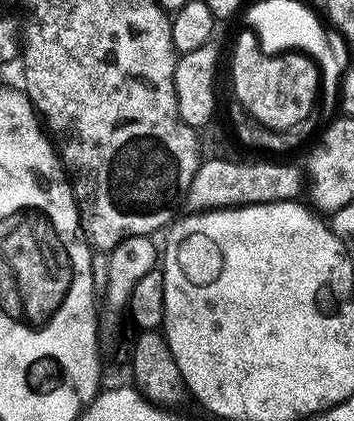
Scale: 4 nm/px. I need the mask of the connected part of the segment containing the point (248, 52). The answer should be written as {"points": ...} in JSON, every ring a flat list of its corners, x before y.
{"points":[[243,28,241,29,239,35,235,38,235,47,231,50,231,86,235,89,235,99,234,101,238,103,238,105,244,106,247,111,257,119,261,124,265,124,269,128,277,128,280,130,281,128,293,128,293,124,301,124,301,120,305,120,306,118,311,118,313,112,311,109,316,109,317,99,321,94,321,71,319,67,308,57,306,53,303,52,290,52,290,53,280,53,280,54,266,54,262,51,262,48,259,47,259,42,257,36,251,29]]}

